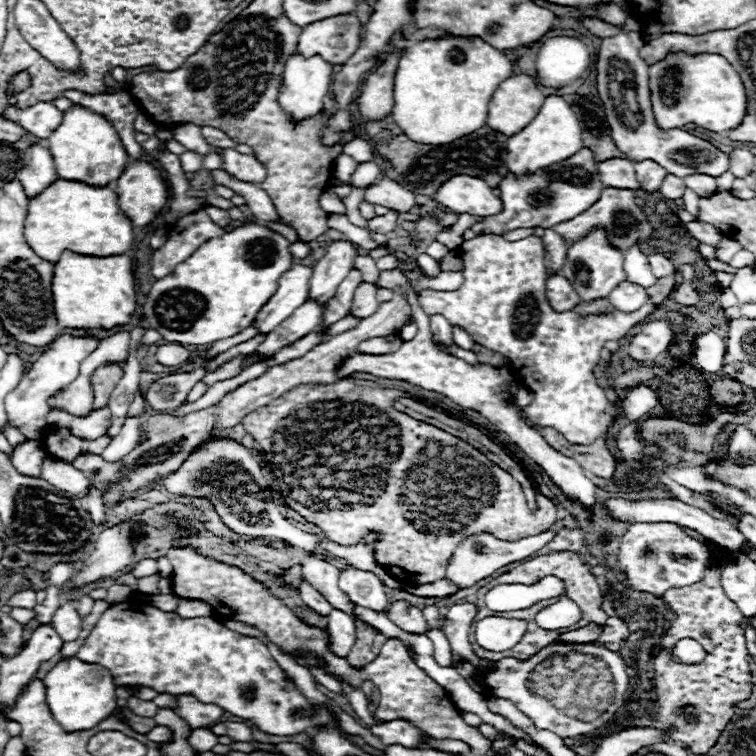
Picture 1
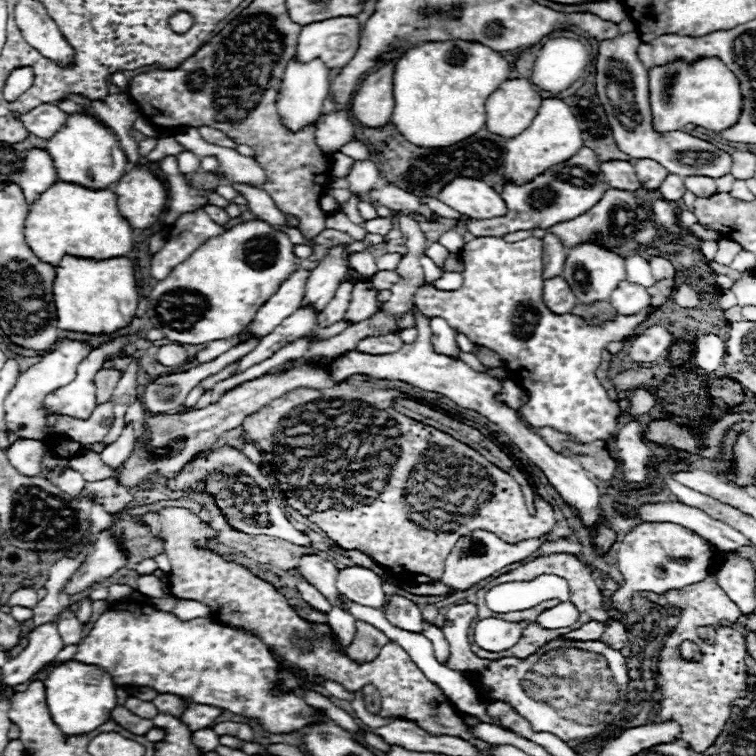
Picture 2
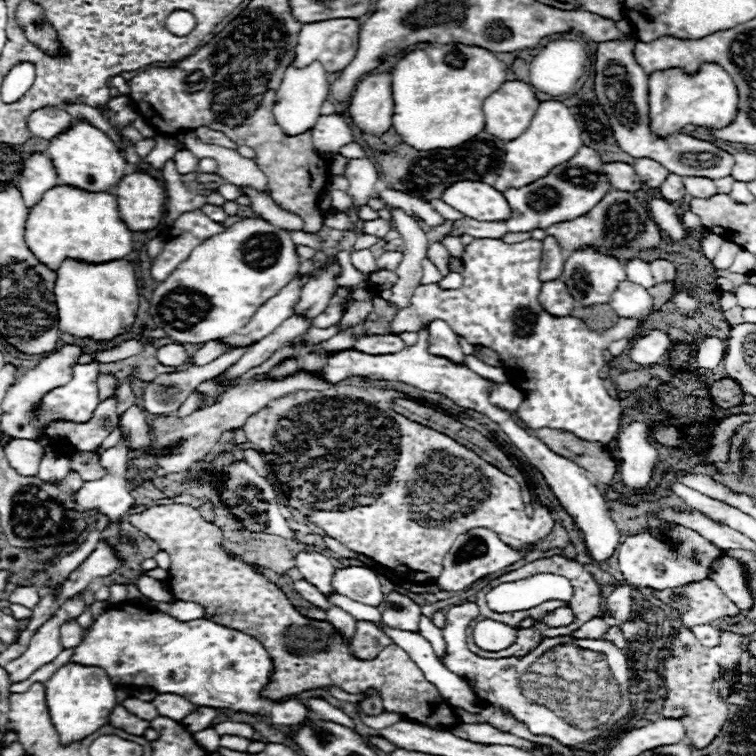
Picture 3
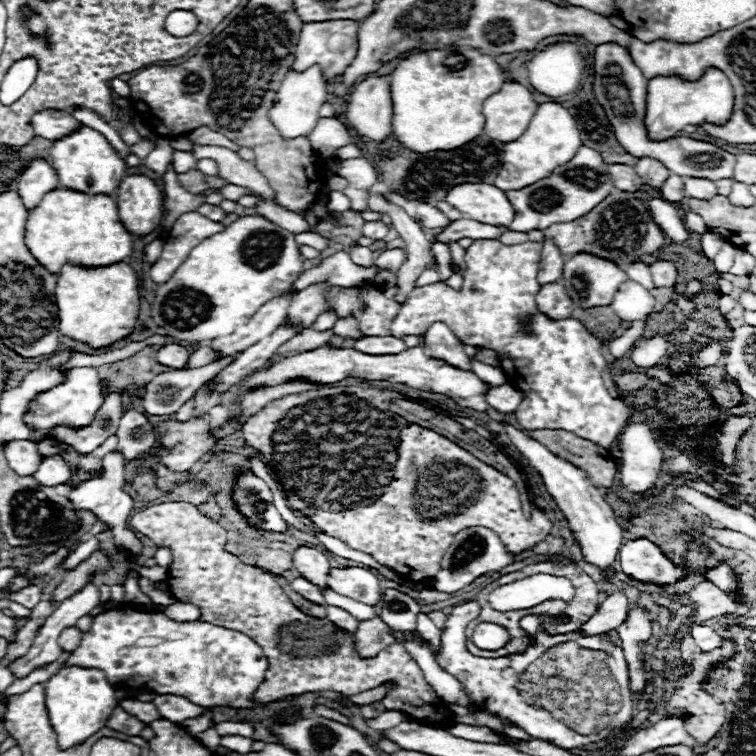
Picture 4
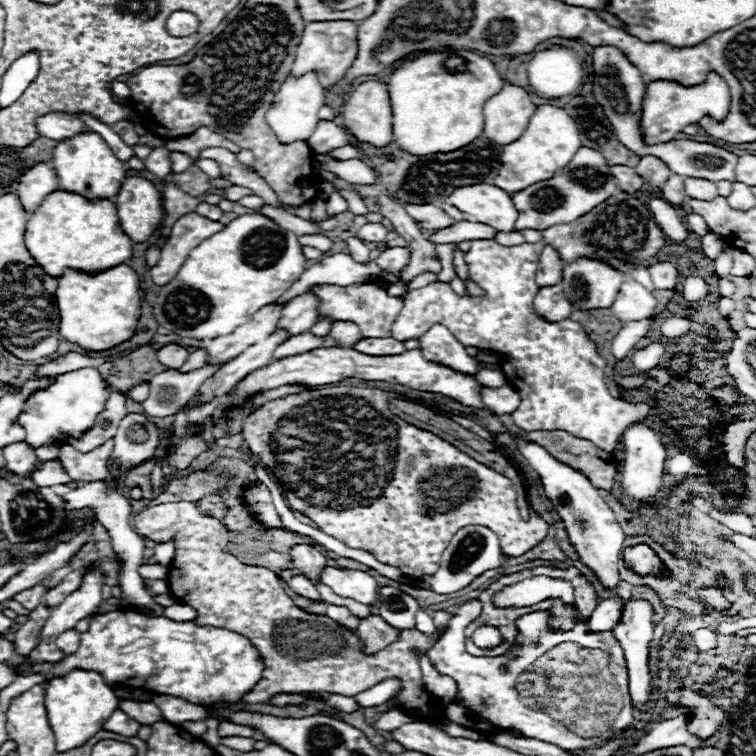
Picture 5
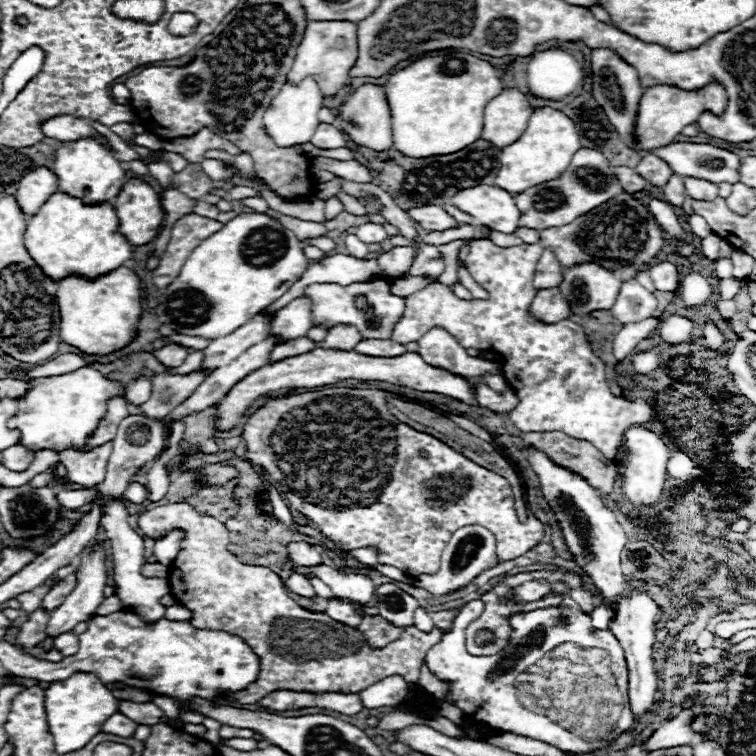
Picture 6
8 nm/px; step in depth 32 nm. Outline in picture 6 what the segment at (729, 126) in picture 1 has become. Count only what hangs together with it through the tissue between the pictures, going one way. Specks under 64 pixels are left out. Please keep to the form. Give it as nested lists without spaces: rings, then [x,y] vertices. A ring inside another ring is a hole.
[[[710,84],[698,92],[684,92],[674,86],[652,86],[644,90],[638,106],[638,120],[636,120],[638,148],[646,152],[658,146],[672,144],[674,138],[682,132],[682,128],[688,124],[694,124],[704,110],[722,114],[724,108],[726,108],[726,92],[720,84]]]

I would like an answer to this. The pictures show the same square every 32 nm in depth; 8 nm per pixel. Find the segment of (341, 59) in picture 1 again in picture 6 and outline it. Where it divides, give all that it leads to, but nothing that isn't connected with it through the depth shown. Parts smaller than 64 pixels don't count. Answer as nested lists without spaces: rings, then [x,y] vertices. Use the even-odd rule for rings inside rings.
[[[326,20],[310,22],[306,26],[304,40],[298,46],[296,60],[294,60],[292,70],[288,74],[288,82],[298,84],[302,78],[314,76],[322,96],[330,98],[330,96],[336,96],[340,88],[350,84],[348,72],[356,64],[356,60],[358,60],[358,42],[356,42],[356,24],[354,22],[346,22],[346,20],[340,20],[340,22],[326,22]]]

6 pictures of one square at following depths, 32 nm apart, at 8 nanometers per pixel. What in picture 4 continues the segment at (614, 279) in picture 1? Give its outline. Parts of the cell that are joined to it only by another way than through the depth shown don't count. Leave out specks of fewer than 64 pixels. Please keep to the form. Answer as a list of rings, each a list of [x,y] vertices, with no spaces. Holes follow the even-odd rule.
[[[576,254],[564,264],[562,284],[578,308],[594,308],[610,306],[614,292],[618,292],[626,278],[626,272],[610,260],[592,254]]]

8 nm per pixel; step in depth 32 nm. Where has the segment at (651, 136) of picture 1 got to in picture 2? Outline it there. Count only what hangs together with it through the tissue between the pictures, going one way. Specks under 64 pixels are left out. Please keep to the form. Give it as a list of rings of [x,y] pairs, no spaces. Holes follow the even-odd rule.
[[[638,32],[620,34],[618,38],[600,42],[598,54],[596,54],[596,94],[602,100],[602,106],[608,114],[612,136],[618,148],[622,148],[622,152],[626,152],[634,160],[640,160],[640,158],[656,160],[670,174],[676,174],[676,176],[720,178],[728,174],[732,168],[732,156],[728,152],[680,130],[658,134],[652,128],[648,72],[636,56],[636,48],[640,46],[640,42],[642,40]]]

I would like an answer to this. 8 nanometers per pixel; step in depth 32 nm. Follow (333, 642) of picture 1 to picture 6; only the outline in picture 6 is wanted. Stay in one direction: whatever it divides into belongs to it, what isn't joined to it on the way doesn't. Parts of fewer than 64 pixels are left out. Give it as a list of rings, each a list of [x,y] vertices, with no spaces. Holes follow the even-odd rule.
[[[342,598],[342,600],[330,600],[328,608],[326,608],[326,614],[330,618],[346,624],[346,626],[352,626],[352,628],[356,628],[362,622],[362,618],[364,618],[364,612],[362,610],[354,610],[352,602],[346,600],[346,598]]]

